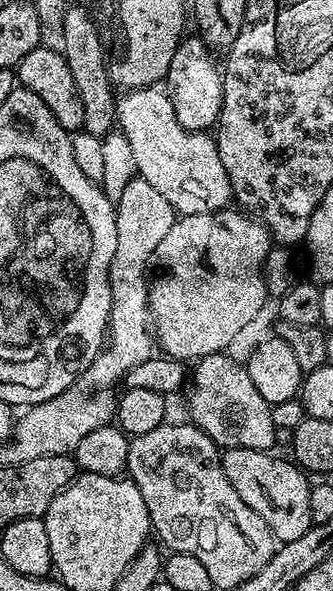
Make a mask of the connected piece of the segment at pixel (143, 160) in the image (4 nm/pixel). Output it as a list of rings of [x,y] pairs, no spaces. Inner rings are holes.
[[[157,85],[127,89],[116,102],[116,126],[132,147],[137,177],[148,180],[148,184],[152,184],[152,188],[156,188],[156,192],[160,192],[160,196],[164,196],[179,215],[211,214],[231,205],[230,181],[228,172],[224,172],[224,164],[220,164],[217,141],[209,133],[184,128],[180,120],[176,120],[176,112],[172,112],[172,100],[165,89]]]

